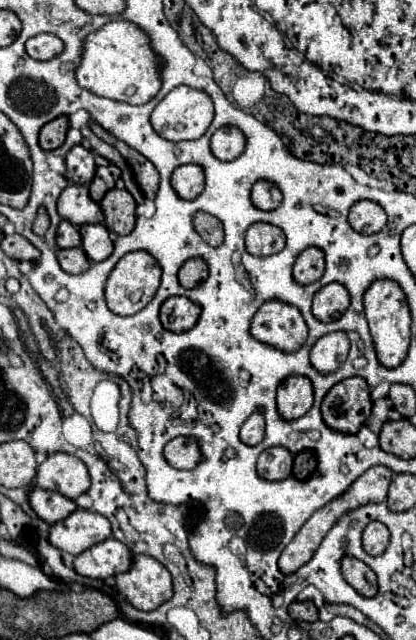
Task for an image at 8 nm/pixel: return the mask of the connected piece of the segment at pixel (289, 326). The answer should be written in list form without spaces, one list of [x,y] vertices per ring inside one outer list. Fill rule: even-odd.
[[[269,300],[253,316],[251,334],[283,352],[293,352],[307,340],[307,324],[297,306]]]

